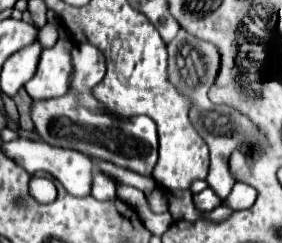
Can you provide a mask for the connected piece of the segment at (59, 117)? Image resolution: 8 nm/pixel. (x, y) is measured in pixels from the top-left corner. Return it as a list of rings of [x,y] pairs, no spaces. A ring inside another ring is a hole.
[[[76,44],[72,48],[72,64],[73,76],[70,82],[68,92],[60,98],[52,98],[52,100],[36,100],[32,106],[32,120],[36,126],[36,132],[40,134],[40,138],[52,146],[60,146],[60,148],[72,148],[78,150],[86,156],[90,156],[92,160],[106,160],[112,162],[116,166],[128,168],[136,174],[142,176],[152,176],[152,170],[156,166],[156,154],[158,154],[158,136],[156,136],[156,124],[148,118],[148,116],[134,116],[134,118],[120,118],[110,114],[92,94],[92,88],[96,86],[106,72],[106,62],[104,56],[92,46],[92,44]]]

